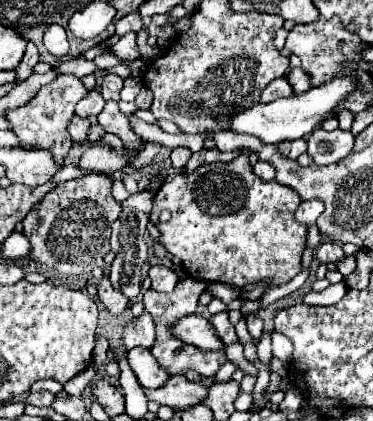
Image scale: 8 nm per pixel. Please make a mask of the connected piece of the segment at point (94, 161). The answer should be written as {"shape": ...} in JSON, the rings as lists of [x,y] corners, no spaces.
{"shape":[[[89,144],[79,160],[79,168],[87,172],[99,172],[99,174],[113,174],[125,166],[131,164],[131,160],[137,154],[117,154],[117,148],[113,148],[111,156],[111,146],[105,144]]]}

